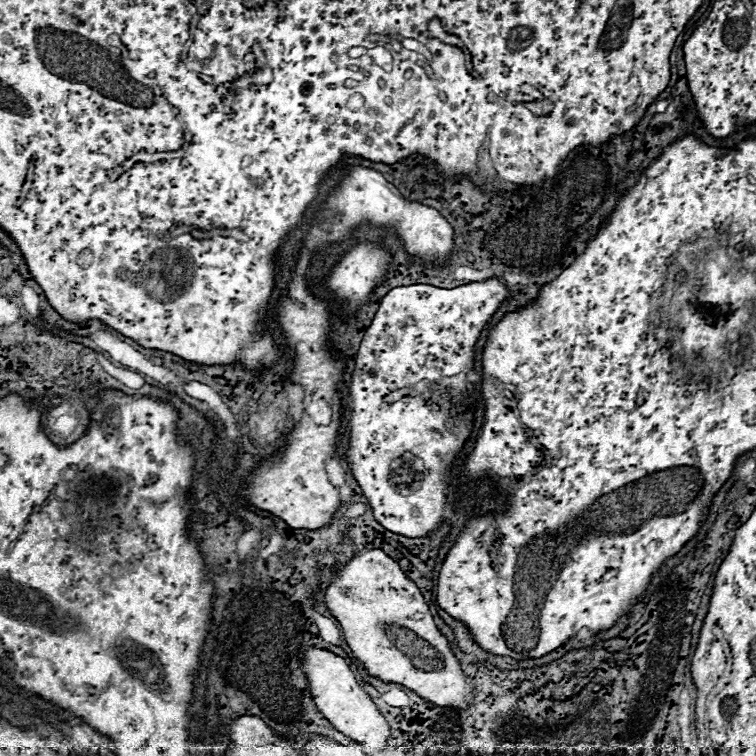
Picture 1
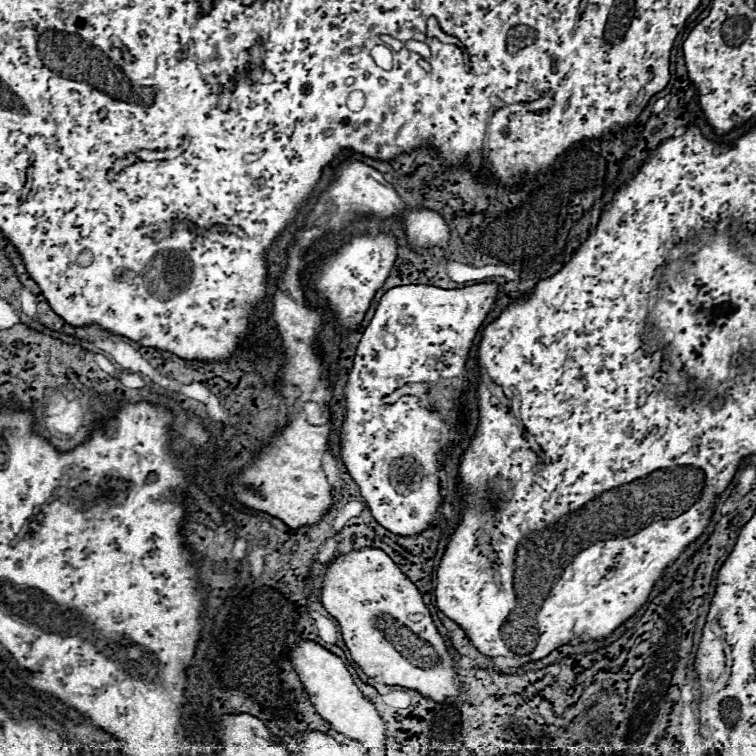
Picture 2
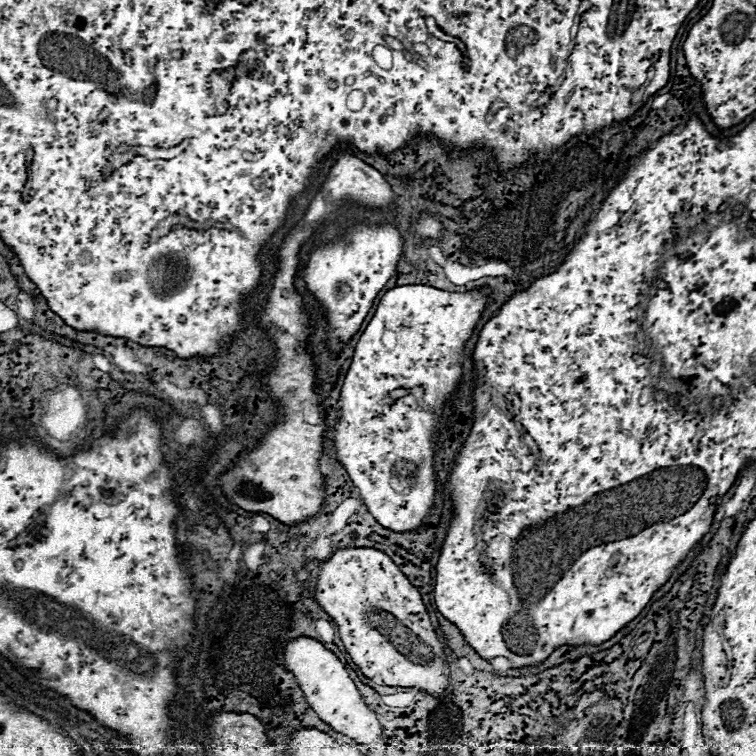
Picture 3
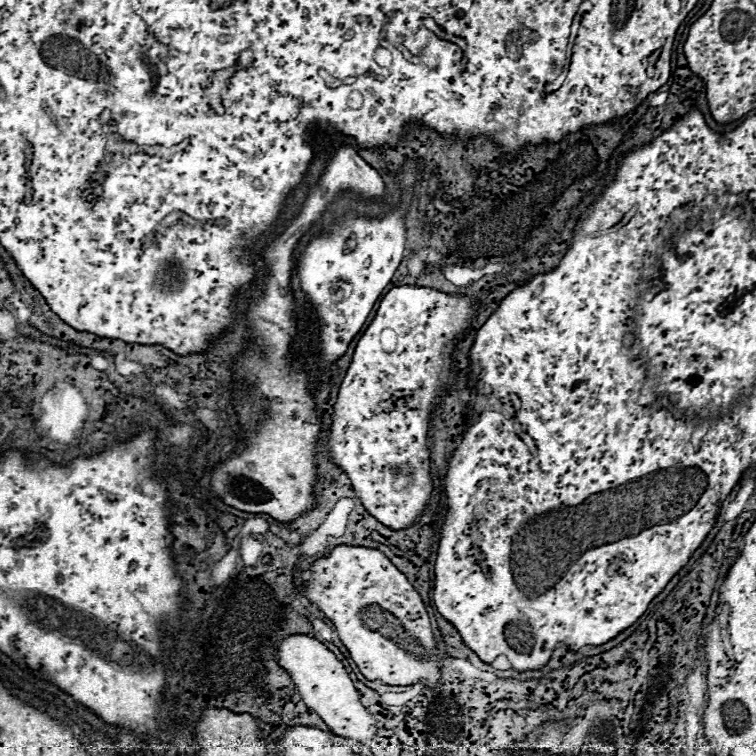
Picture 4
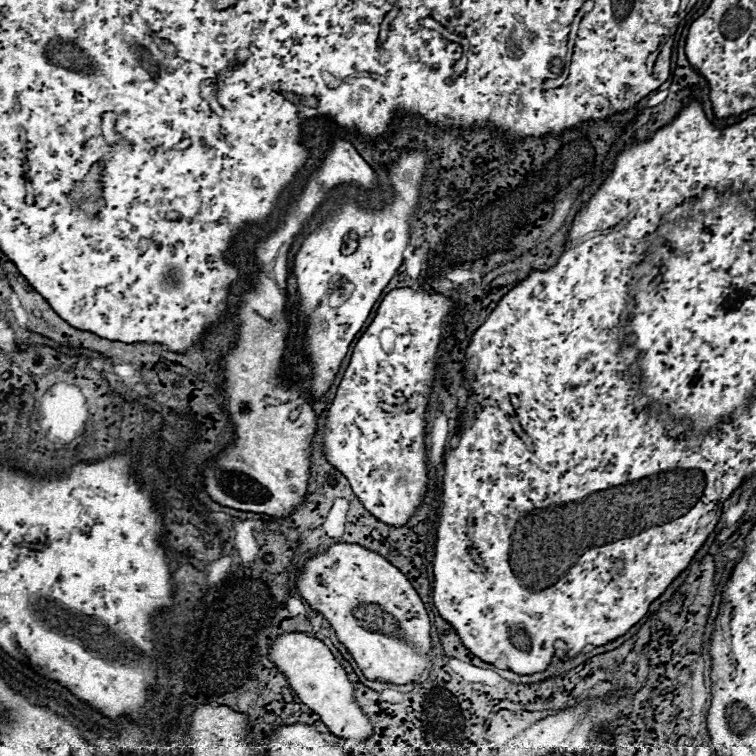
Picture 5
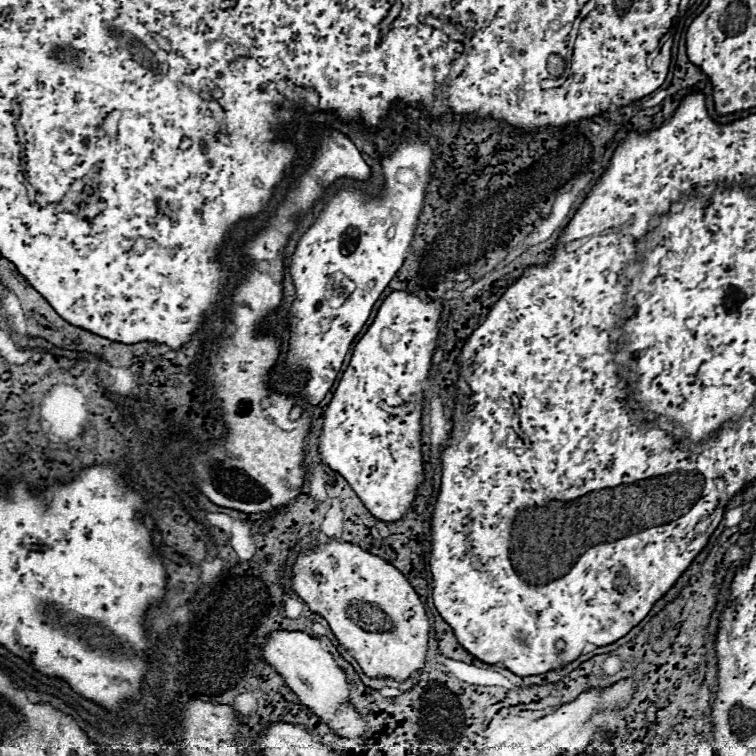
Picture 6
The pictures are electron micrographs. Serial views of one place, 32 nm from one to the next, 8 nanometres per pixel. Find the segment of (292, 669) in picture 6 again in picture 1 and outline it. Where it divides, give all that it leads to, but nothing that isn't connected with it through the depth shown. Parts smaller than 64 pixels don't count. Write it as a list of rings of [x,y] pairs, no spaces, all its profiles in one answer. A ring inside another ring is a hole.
[[[308,648],[306,656],[302,658],[302,668],[308,678],[312,698],[322,712],[322,716],[344,736],[348,736],[352,742],[360,746],[374,746],[382,748],[390,740],[390,726],[386,718],[380,714],[378,706],[372,702],[372,698],[364,692],[364,688],[354,678],[354,672],[346,664],[344,658],[320,650],[320,648]]]

